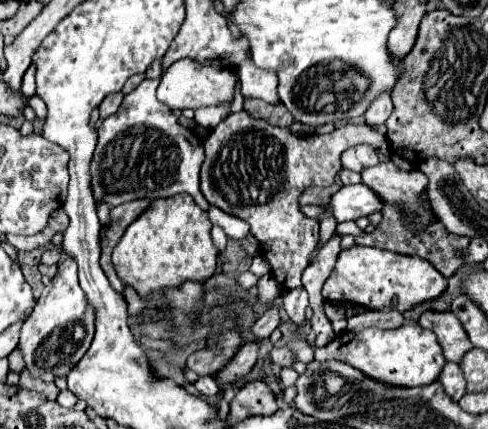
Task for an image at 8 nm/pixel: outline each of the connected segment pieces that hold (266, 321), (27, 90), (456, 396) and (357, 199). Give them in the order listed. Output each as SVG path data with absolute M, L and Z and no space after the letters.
M272 305L272 307L268 307L266 313L254 323L252 333L254 333L256 337L266 339L266 337L272 335L272 331L274 331L278 325L280 325L280 311L278 311L276 305Z
M30 67L24 75L24 81L22 81L22 93L24 97L32 97L36 95L36 81L34 81L34 69Z
M456 363L444 365L444 373L440 375L440 383L444 385L444 391L454 401L460 401L460 397L464 397L464 393L466 393L466 379L464 379L460 365L456 365Z
M364 183L358 185L342 185L326 205L322 205L324 213L330 211L336 223L342 221L356 221L358 217L370 215L374 211L380 211L384 203L376 199L374 193L370 193L370 187Z

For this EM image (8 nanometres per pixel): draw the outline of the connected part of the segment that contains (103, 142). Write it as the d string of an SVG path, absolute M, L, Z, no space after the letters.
M144 79L132 93L128 93L118 109L118 113L104 119L98 129L98 143L90 163L92 173L92 195L96 203L108 203L110 207L134 201L134 199L166 199L178 193L188 193L200 209L208 211L210 203L204 199L200 191L200 167L204 163L204 147L202 139L190 131L182 129L178 119L170 115L170 109L156 99L156 87L160 79Z

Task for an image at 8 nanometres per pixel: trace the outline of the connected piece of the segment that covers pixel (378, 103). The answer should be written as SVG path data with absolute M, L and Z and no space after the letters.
M382 93L382 95L370 105L368 113L364 115L364 117L366 117L366 125L374 129L374 127L386 123L386 119L390 117L390 113L392 113L392 99L390 99L390 95L384 95L384 93Z

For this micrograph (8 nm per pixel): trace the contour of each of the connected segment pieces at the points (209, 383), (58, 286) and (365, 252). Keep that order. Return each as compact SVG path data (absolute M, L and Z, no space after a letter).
M200 377L196 383L194 383L196 391L202 395L202 397L214 397L218 393L218 385L212 377Z
M66 257L58 265L58 273L48 287L44 287L36 307L22 325L20 345L30 369L36 377L44 381L54 381L56 377L66 377L68 371L84 357L92 339L94 339L94 319L96 309L86 301L84 291L78 283L78 265L72 257Z
M354 245L348 251L340 251L330 277L322 287L322 297L332 303L356 303L370 311L398 309L404 313L414 305L438 299L446 287L446 277L432 269L428 261L420 261L420 257L400 257L398 253Z

